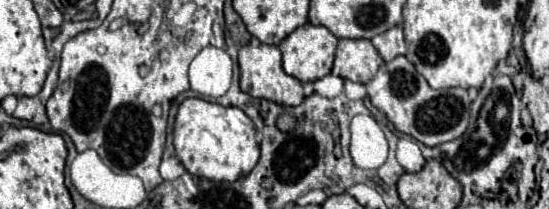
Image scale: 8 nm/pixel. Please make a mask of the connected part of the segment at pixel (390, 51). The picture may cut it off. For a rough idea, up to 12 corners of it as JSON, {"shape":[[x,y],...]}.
{"shape":[[403,26],[371,38],[385,62],[407,54]]}

